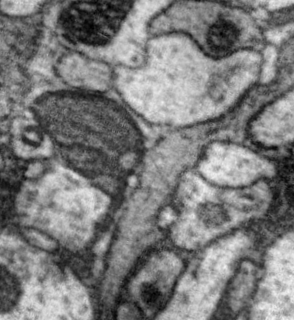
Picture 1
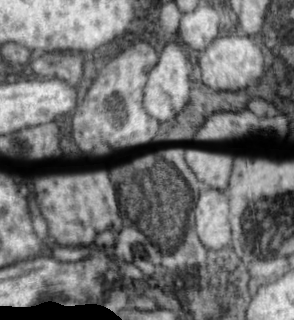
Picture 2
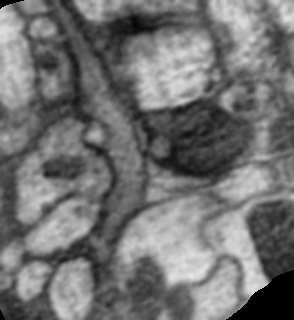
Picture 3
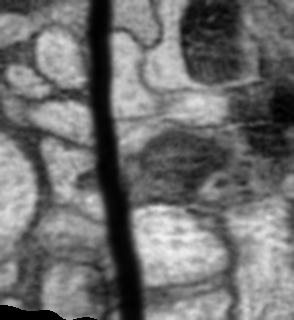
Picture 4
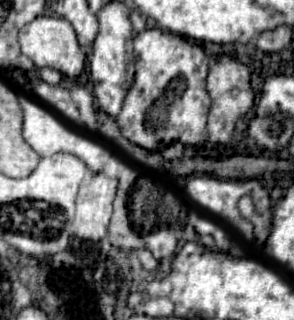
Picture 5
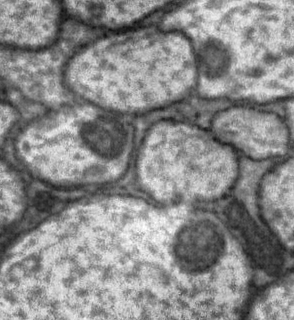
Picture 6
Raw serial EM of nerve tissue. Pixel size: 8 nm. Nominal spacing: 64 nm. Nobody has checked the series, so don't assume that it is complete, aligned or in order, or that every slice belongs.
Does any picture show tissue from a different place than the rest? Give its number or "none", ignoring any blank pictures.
6

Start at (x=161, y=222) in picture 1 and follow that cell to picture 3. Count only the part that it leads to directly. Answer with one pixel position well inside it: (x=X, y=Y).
(x=97, y=136)

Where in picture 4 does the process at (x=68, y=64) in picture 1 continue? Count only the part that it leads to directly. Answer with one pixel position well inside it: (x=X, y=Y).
(x=200, y=109)

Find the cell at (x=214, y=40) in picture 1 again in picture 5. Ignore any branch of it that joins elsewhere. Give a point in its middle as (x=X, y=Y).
(x=0, y=145)

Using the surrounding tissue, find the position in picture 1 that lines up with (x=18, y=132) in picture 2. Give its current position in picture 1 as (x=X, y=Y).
(x=160, y=300)

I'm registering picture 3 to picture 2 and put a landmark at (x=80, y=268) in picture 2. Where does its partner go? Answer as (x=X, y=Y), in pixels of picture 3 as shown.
(x=237, y=39)

